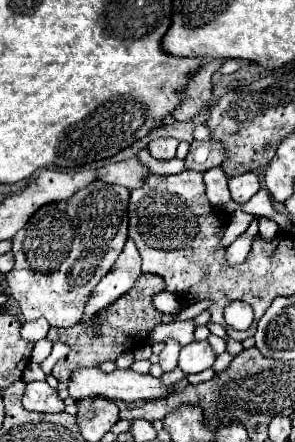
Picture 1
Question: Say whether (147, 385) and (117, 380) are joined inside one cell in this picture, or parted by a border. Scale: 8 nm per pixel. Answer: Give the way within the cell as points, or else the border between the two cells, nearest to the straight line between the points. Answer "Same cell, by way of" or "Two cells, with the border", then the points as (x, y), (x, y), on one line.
Same cell, by way of (132, 382)

